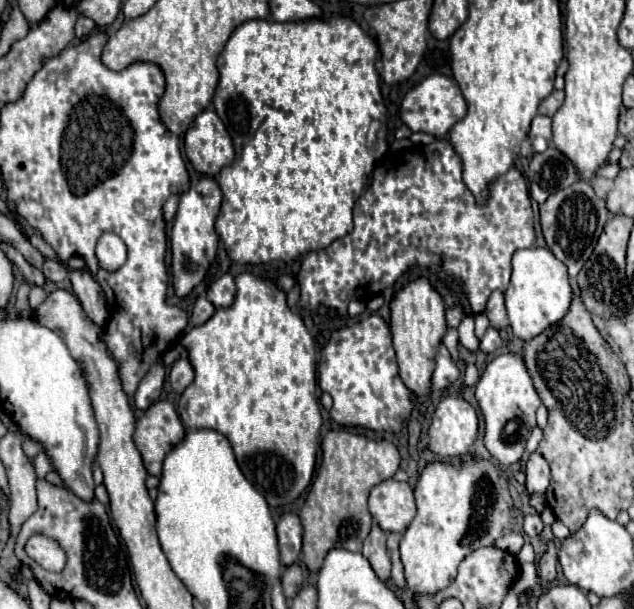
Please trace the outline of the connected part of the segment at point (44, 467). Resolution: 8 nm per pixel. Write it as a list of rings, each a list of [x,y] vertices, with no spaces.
[[[38,454],[34,458],[34,468],[36,468],[36,476],[38,478],[44,478],[52,470],[52,464],[50,464],[50,460],[48,460],[46,454]]]

